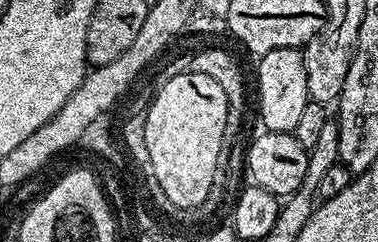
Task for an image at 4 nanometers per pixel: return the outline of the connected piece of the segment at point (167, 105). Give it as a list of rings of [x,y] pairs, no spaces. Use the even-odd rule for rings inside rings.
[[[183,69],[155,93],[145,111],[147,124],[144,134],[155,169],[153,182],[160,185],[175,207],[200,206],[208,197],[213,178],[220,170],[219,155],[225,117],[228,116],[228,97],[224,97],[224,89],[204,73]]]

